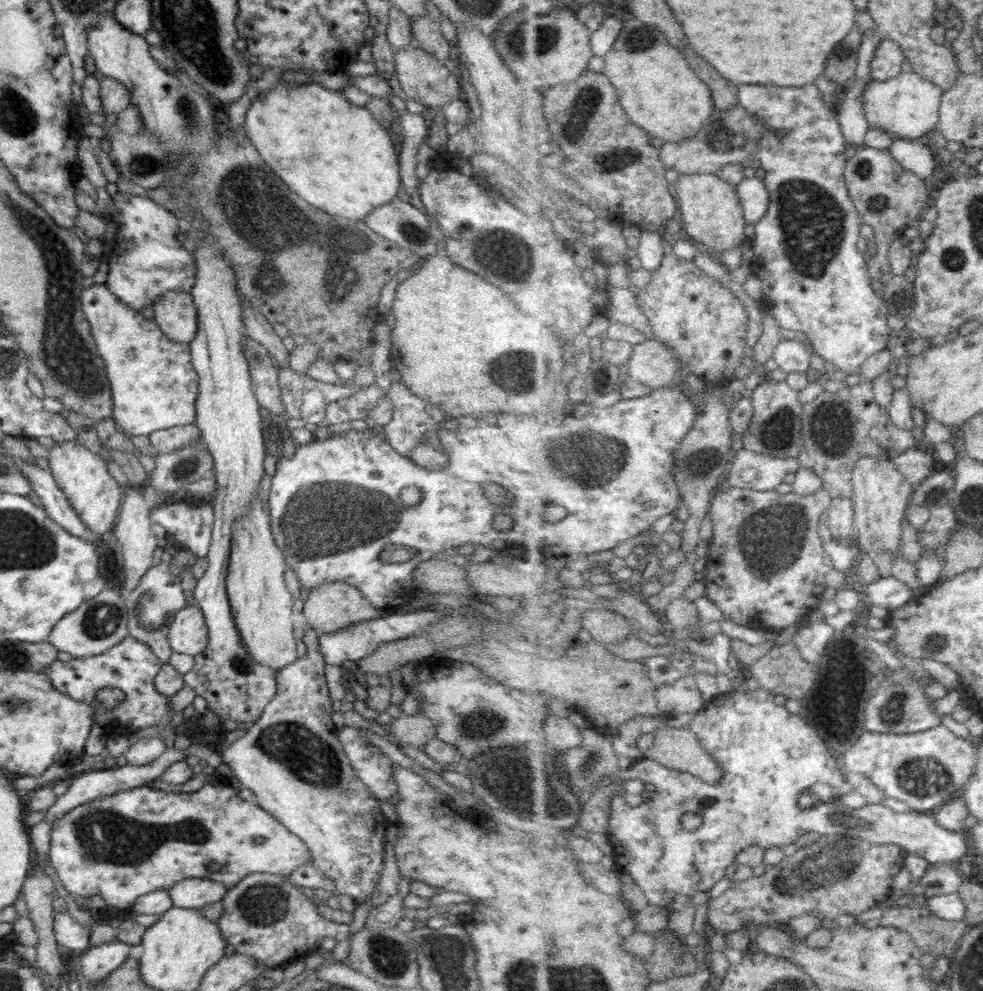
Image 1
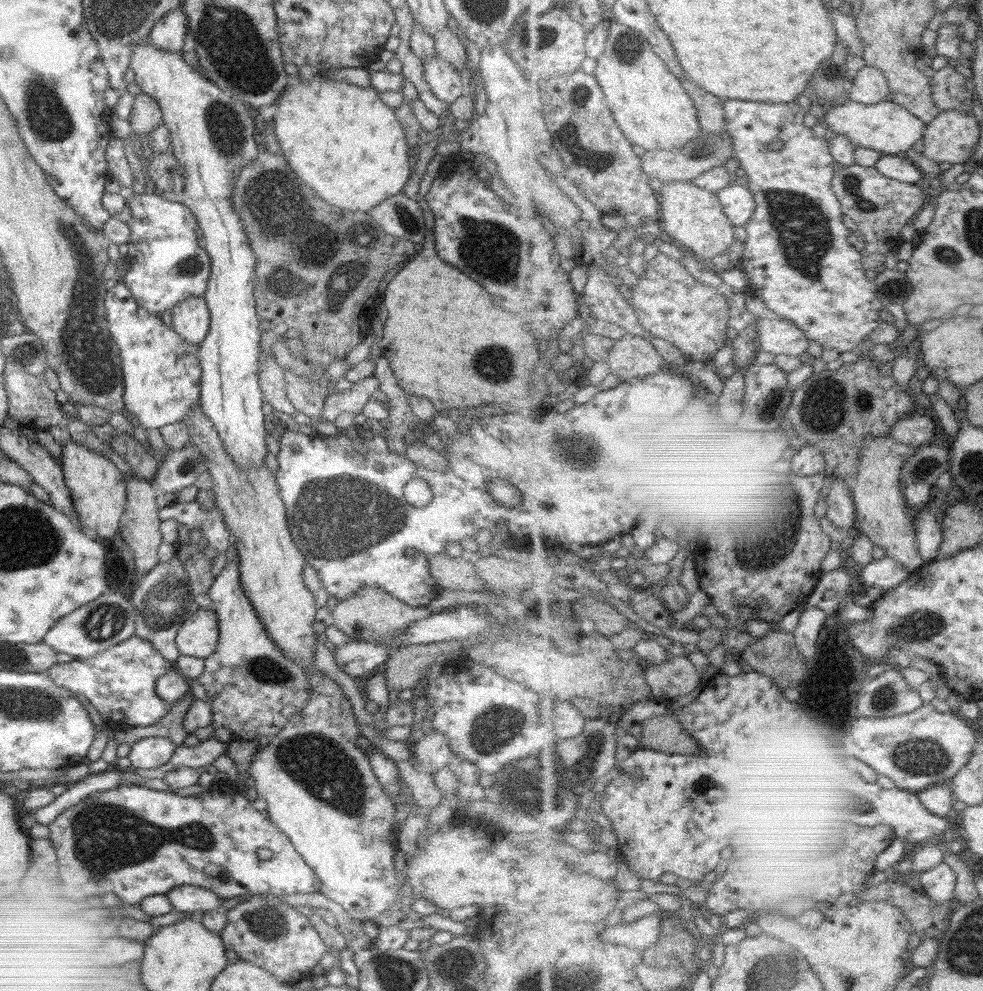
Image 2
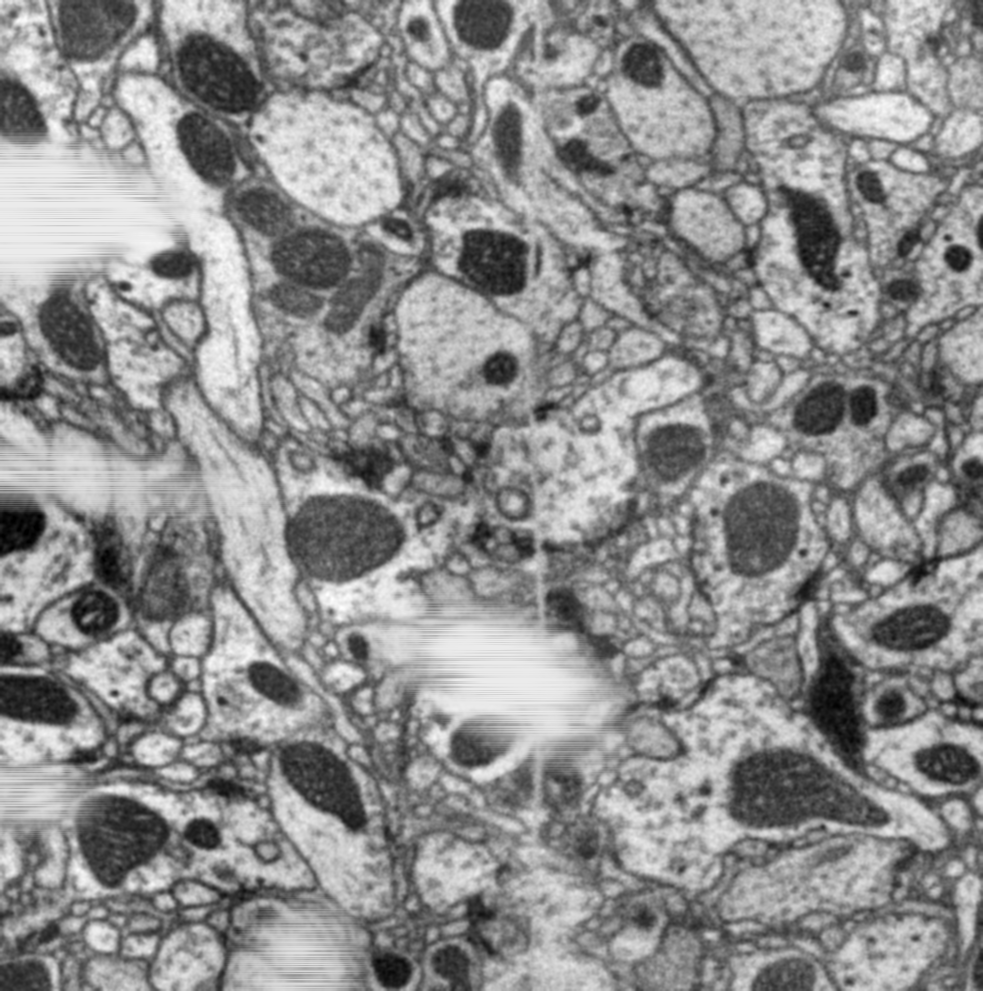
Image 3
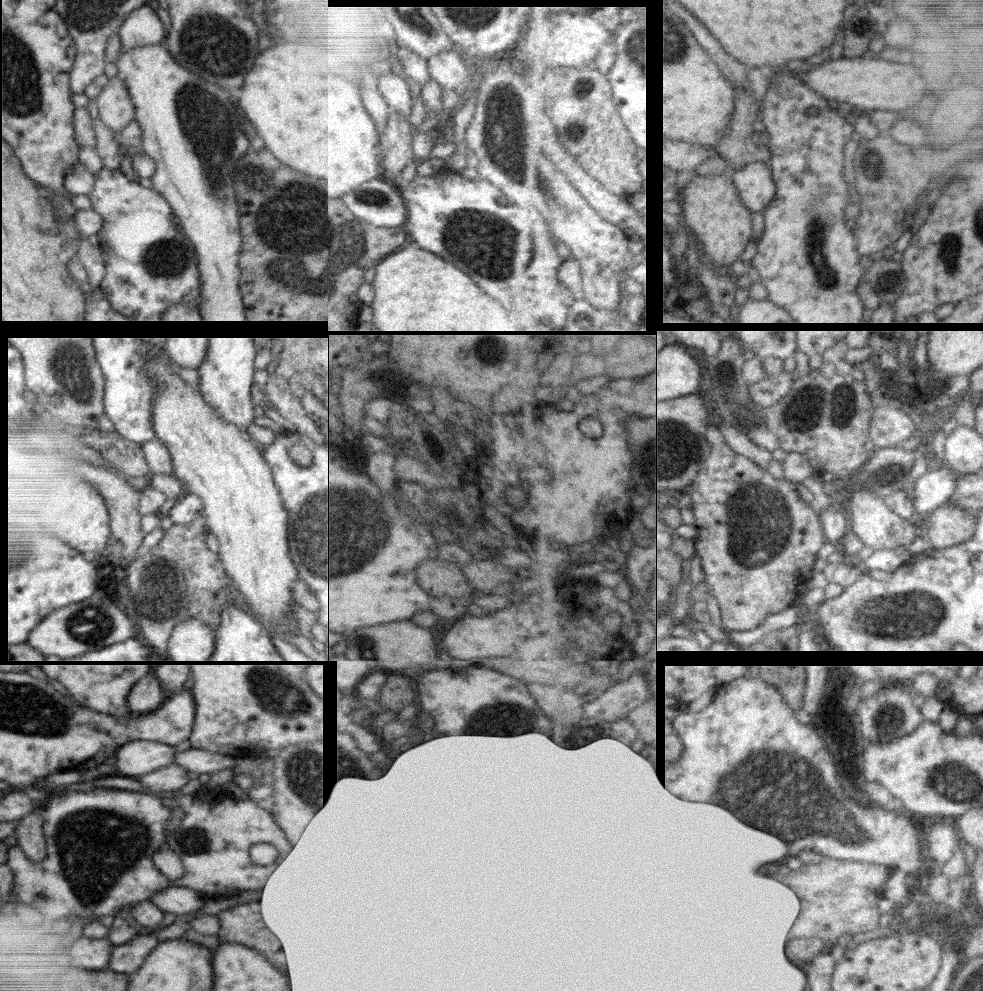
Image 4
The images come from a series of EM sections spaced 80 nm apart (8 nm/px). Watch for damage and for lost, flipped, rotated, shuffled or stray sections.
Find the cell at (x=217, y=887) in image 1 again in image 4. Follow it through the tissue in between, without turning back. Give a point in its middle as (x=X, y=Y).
(x=181, y=901)

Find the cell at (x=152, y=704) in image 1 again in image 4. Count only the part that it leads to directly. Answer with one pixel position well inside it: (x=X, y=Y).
(x=98, y=678)

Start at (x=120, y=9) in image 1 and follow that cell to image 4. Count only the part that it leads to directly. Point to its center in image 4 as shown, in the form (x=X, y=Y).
(x=141, y=28)

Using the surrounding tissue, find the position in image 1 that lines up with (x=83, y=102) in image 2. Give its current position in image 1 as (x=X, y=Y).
(x=46, y=90)

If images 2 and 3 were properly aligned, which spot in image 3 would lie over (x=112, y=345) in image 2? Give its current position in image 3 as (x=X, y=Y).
(x=95, y=326)

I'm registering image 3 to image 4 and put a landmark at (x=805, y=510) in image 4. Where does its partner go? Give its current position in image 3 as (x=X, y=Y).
(x=809, y=520)

